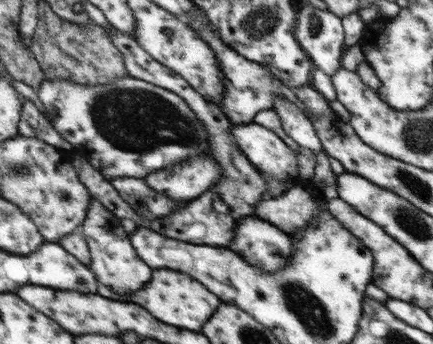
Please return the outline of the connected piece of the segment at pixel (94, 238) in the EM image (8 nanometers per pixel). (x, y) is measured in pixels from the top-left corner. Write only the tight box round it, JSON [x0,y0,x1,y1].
[82,198,151,294]

